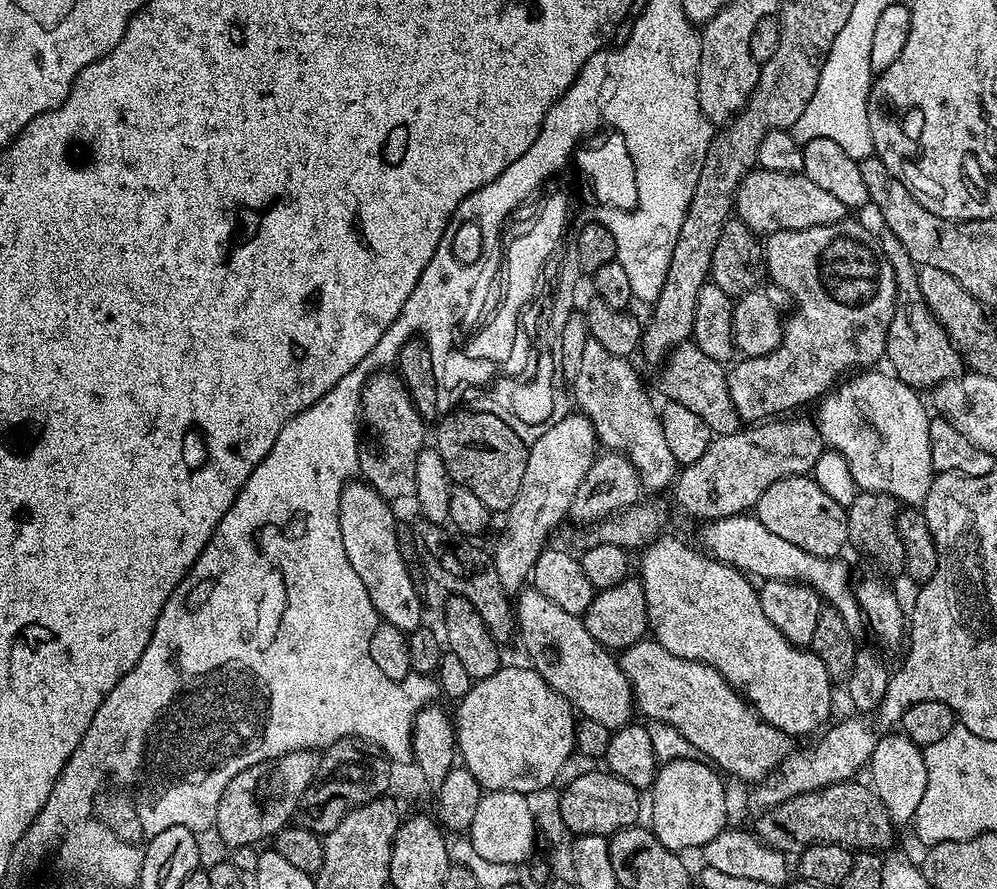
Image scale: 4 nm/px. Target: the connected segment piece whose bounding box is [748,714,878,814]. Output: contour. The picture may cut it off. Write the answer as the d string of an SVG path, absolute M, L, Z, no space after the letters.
M852 715L854 716L842 721L841 724L833 723L819 737L821 740L813 748L797 747L789 752L788 757L765 780L759 781L753 787L756 789L748 796L748 804L753 808L753 813L767 812L768 809L803 792L813 792L831 784L842 784L859 777L856 775L859 774L860 768L864 770L869 767L869 760L874 754L878 739L878 731L876 732L875 726L867 720L869 718L867 715Z

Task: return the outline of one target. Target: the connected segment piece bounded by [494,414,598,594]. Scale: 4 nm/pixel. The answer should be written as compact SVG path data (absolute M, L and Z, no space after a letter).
M570 414L550 426L542 438L531 441L526 462L526 474L522 474L522 486L518 486L518 498L509 506L508 521L504 524L504 537L496 544L496 573L502 578L504 591L516 594L525 587L532 575L534 562L549 543L548 535L572 511L574 494L586 478L586 470L598 455L598 441L594 426L582 414Z

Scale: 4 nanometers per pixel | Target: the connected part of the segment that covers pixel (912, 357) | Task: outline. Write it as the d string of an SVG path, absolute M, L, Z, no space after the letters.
M881 227L878 239L880 249L894 270L896 283L894 318L890 318L890 330L884 347L886 360L892 363L891 371L899 380L917 390L932 390L942 382L964 375L964 359L922 298L922 290L918 286L918 266L889 228Z

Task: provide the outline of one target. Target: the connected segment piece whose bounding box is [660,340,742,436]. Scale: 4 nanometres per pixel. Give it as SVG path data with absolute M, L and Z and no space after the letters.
M687 340L675 349L661 369L660 386L671 403L681 404L701 417L713 435L725 436L739 431L742 421L730 398L727 371L714 358L702 353L693 341Z

